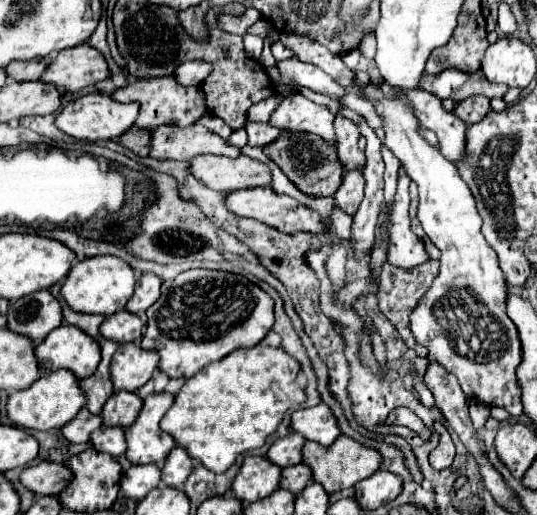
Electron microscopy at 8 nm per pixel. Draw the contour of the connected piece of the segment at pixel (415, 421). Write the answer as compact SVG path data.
M405 407L396 408L387 417L386 426L388 425L404 425L417 432L424 441L428 441L431 432L426 428L421 421L419 424L419 418L416 414Z

